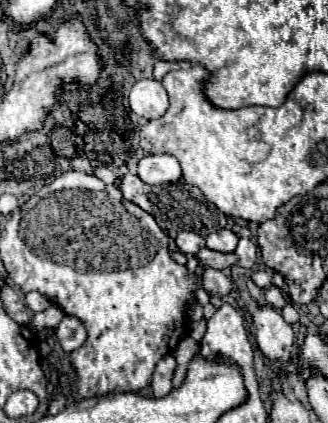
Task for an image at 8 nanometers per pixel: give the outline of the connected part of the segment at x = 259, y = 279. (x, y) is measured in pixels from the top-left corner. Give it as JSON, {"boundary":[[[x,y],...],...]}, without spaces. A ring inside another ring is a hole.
{"boundary":[[[260,270],[260,272],[254,272],[252,274],[252,280],[258,288],[270,288],[272,286],[272,272],[270,270]]]}

